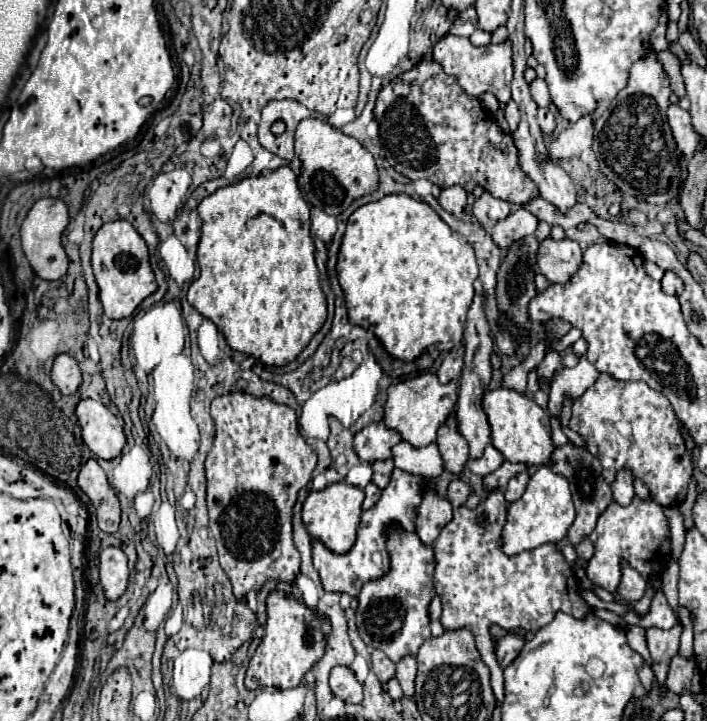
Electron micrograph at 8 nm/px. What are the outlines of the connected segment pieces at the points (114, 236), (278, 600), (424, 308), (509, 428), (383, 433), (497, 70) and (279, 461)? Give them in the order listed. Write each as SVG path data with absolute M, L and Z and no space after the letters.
M115 220L99 228L93 240L93 272L99 286L99 298L109 318L121 320L133 314L133 310L157 290L155 276L149 264L149 252L141 234L127 222Z
M273 592L267 598L267 624L265 636L257 646L245 676L245 688L255 690L261 686L273 686L279 690L299 686L305 672L323 656L325 636L329 632L329 622L311 612L303 602L283 592Z
M389 194L389 196L383 196L377 202L369 202L369 204L359 206L349 216L349 222L347 222L347 230L345 230L345 236L343 236L343 242L341 242L341 248L339 248L339 256L337 256L337 274L339 274L339 284L341 284L343 292L345 292L349 322L373 332L381 340L383 348L391 356L395 356L395 358L399 358L403 362L411 362L411 360L415 360L417 356L421 356L425 352L427 354L431 354L431 352L449 352L451 348L461 344L463 328L465 328L465 314L467 314L467 310L471 306L471 300L473 300L473 282L477 280L477 260L475 260L473 248L469 246L469 242L461 234L453 232L429 204L425 204L421 200L415 200L415 198L407 196L407 194Z
M497 388L485 392L483 408L491 424L493 446L505 456L505 460L521 462L525 466L549 464L549 454L555 450L551 440L551 416L541 406L537 406L533 398L509 388Z
M373 422L355 434L355 452L365 462L377 462L391 458L391 448L401 442L397 430L387 428L383 422Z
M447 34L443 36L431 50L431 58L443 66L443 70L451 76L455 76L461 84L461 88L469 96L481 96L485 92L491 92L497 96L501 104L507 104L511 100L511 80L513 80L513 60L511 60L511 44L501 42L497 46L473 46L469 38Z
M231 392L225 396L219 396L211 402L211 418L215 422L215 444L205 460L205 468L207 468L207 506L209 506L209 530L217 542L217 552L219 552L219 560L221 560L221 568L225 570L225 574L229 576L231 584L233 584L233 594L237 600L247 598L249 592L257 592L263 588L263 584L267 580L283 580L287 584L293 584L297 574L299 574L299 566L301 566L301 558L297 548L293 546L293 538L291 538L291 510L297 502L297 494L299 490L311 480L311 472L317 466L317 456L315 452L309 448L309 444L303 440L303 436L299 434L299 426L297 426L297 416L289 406L283 404L275 404L269 398L253 398L245 392Z

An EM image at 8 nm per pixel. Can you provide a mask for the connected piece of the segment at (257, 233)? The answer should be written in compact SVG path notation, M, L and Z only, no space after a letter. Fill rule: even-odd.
M281 166L275 172L271 172L269 176L241 178L235 184L223 186L221 190L215 190L207 198L203 198L197 210L199 210L201 222L203 222L201 240L199 240L197 248L197 262L199 262L199 268L201 268L201 276L197 280L193 280L191 286L189 286L189 292L187 292L189 304L195 306L195 310L201 316L205 316L211 322L215 322L215 326L223 332L227 344L233 350L239 350L239 352L243 352L247 356L253 356L253 358L257 358L259 362L263 362L267 366L285 366L285 364L293 362L301 354L301 350L309 344L309 340L319 332L319 328L323 326L323 322L327 318L327 302L325 302L325 294L321 290L320 274L317 272L315 254L313 254L315 246L313 246L313 240L311 240L311 232L309 232L309 226L311 226L311 222L309 222L309 206L307 206L307 202L303 200L301 192L299 192L297 178L295 178L293 170L289 166Z

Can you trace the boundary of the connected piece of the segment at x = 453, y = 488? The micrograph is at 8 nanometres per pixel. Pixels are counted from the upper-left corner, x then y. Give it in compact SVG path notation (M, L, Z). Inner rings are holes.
M455 478L455 480L449 484L447 498L449 498L449 502L453 504L453 508L459 508L459 506L463 506L463 504L467 502L469 494L473 494L473 488L471 488L467 482L463 482L463 480Z

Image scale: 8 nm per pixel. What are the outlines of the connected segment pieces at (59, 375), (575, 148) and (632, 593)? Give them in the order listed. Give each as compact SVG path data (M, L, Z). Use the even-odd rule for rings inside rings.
M59 354L53 362L51 380L61 390L61 394L69 396L69 394L75 394L81 384L81 370L69 354Z
M583 116L579 122L569 124L569 128L551 142L549 154L553 160L559 158L575 158L583 150L591 148L591 130L593 130L593 120L589 116Z
M621 562L621 584L617 588L617 592L629 600L629 602L637 602L643 598L647 590L647 580L627 562Z

